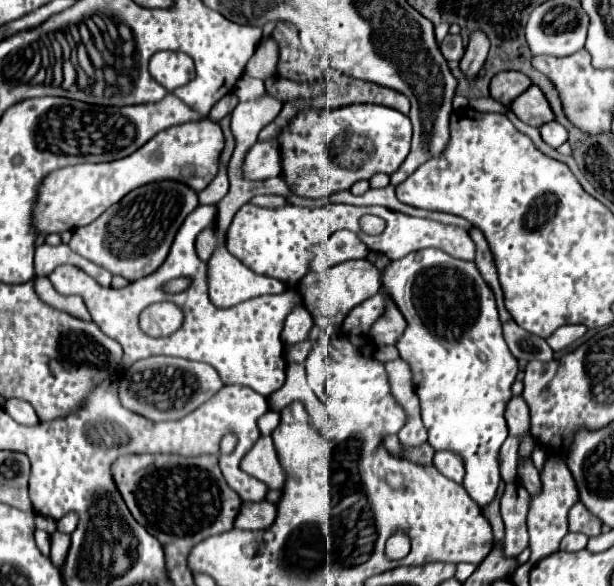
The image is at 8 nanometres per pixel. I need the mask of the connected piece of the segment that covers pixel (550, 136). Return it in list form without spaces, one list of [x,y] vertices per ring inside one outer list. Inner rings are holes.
[[[553,121],[553,123],[545,123],[541,127],[541,137],[551,147],[559,147],[559,145],[563,145],[567,141],[569,133],[567,133],[567,129],[559,121]]]

